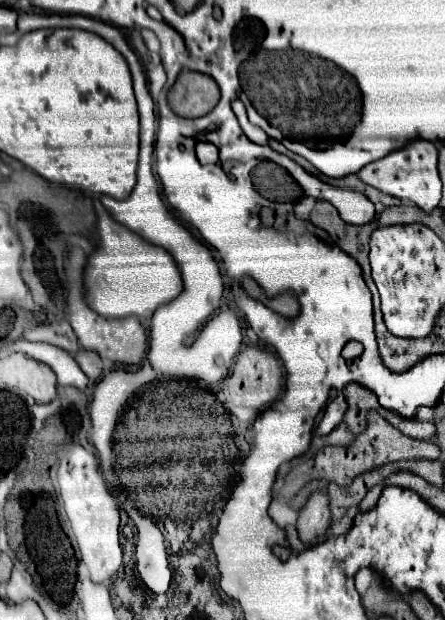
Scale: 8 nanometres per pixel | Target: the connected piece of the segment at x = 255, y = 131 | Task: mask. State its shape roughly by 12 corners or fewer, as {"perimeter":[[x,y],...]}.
{"perimeter":[[246,110],[240,112],[240,126],[244,134],[256,142],[266,144],[268,136],[262,128],[248,124]]}

